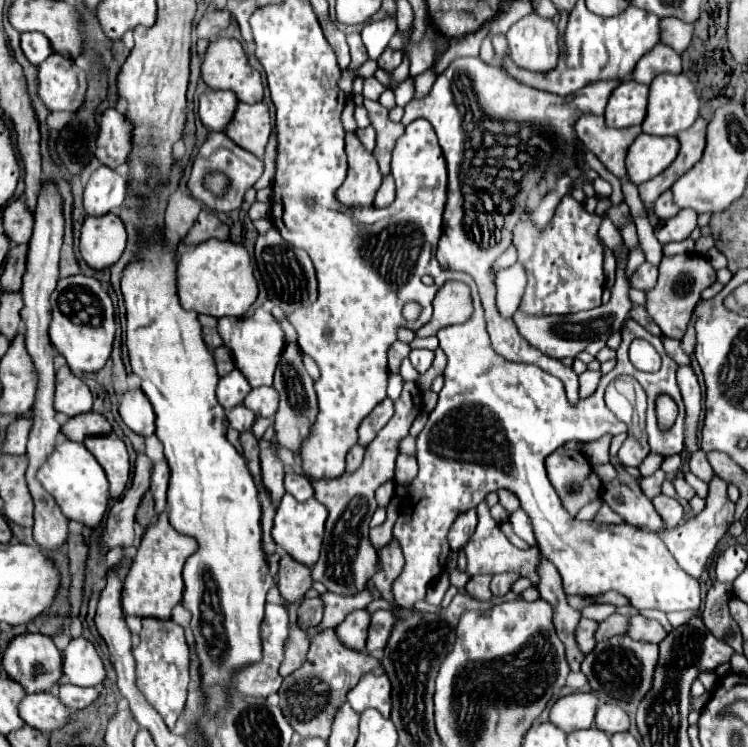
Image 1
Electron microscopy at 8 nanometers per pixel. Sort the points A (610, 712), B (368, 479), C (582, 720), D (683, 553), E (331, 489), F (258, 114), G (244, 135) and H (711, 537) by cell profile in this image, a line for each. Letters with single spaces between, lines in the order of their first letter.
A
B E
C
D H
F G

